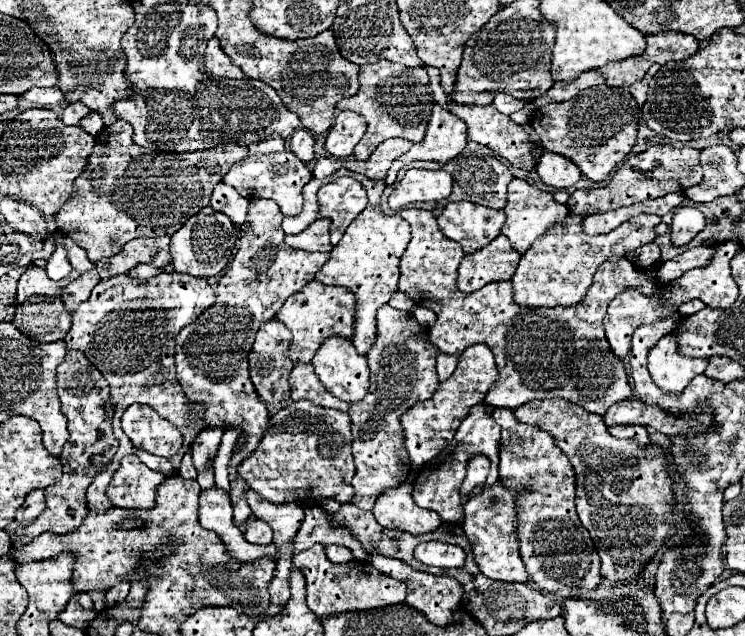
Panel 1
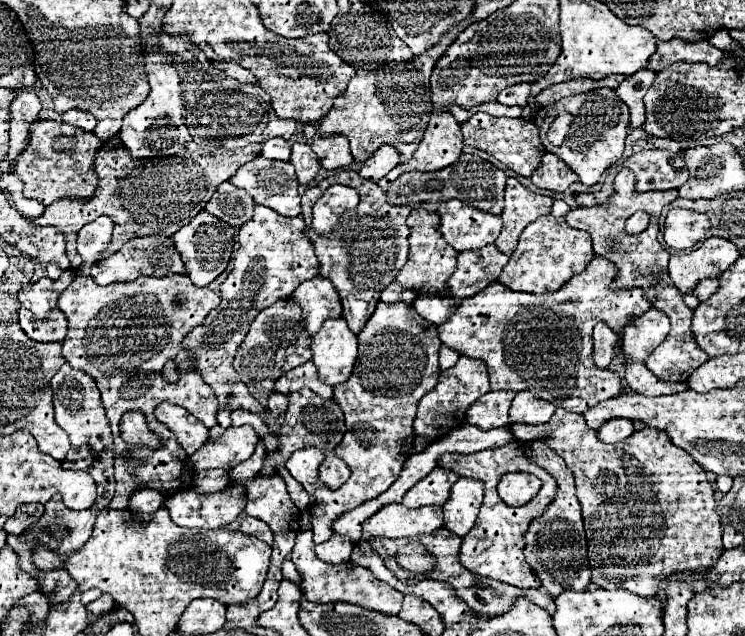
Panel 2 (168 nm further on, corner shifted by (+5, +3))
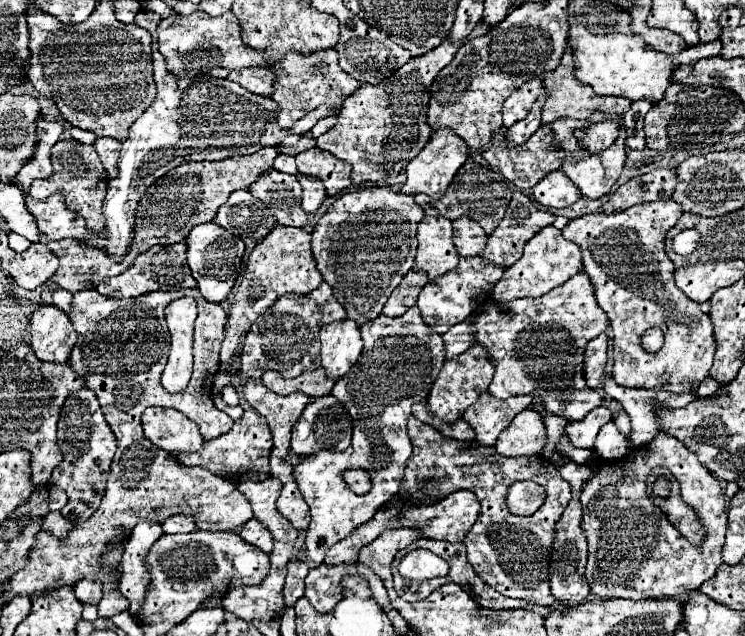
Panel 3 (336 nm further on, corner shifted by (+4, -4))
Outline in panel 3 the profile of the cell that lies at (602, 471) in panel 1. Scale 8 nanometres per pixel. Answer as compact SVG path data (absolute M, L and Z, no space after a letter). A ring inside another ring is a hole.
M658 432L652 442L634 450L632 456L622 460L598 458L590 464L592 476L586 480L580 492L580 504L584 512L582 530L588 540L588 564L586 580L590 590L606 598L650 600L680 596L688 590L698 590L702 582L710 580L722 564L722 546L726 534L726 500L722 496L720 482L698 462L698 458L674 436ZM656 468L668 468L680 484L680 496L694 512L706 536L704 544L690 544L686 536L662 516L662 510L654 506L648 496L648 474Z

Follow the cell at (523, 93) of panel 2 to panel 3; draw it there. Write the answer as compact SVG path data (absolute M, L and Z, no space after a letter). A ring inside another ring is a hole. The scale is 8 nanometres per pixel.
M528 80L522 88L514 90L512 96L506 98L506 104L504 104L504 110L502 110L506 128L510 128L514 122L522 120L530 112L530 106L536 100L542 86L544 86L542 80Z

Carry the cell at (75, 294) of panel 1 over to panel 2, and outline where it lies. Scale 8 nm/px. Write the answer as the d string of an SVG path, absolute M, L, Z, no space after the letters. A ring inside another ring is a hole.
M97 217L97 221L85 225L77 239L77 251L83 257L81 269L77 269L77 275L87 275L93 263L101 257L105 251L105 245L109 245L109 237L113 233L113 221L109 217Z

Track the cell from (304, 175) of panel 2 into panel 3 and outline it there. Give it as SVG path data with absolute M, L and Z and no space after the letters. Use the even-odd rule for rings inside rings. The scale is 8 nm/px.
M296 174L300 186L302 186L302 208L306 212L316 212L326 196L326 190L322 188L322 180L314 178L314 176L302 176L302 174Z

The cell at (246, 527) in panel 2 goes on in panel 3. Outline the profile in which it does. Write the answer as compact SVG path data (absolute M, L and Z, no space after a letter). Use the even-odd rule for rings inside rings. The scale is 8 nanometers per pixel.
M254 518L248 520L248 522L242 526L240 536L242 536L248 544L260 548L262 552L266 552L266 554L272 552L272 534L270 534L270 532L266 530L266 526L260 524L258 520L254 520Z

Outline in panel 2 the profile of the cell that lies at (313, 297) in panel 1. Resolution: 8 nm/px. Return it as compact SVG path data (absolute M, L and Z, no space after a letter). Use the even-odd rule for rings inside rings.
M315 277L299 285L293 291L293 301L297 301L303 309L303 319L309 335L315 335L323 321L337 319L343 313L339 293L325 277Z

